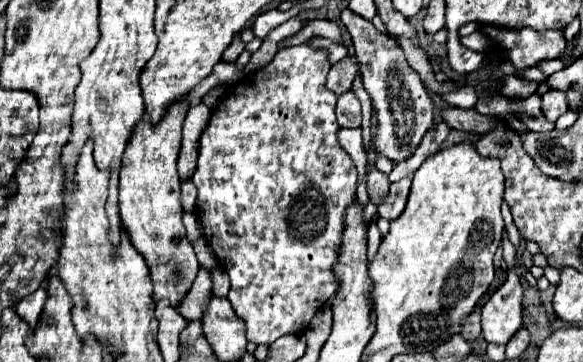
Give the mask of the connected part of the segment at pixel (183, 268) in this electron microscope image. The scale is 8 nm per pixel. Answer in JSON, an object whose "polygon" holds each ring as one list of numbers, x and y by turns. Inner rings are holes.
{"polygon":[[182,96,172,104,172,112,168,112,160,124,148,124,148,118,140,120,136,132,132,132,128,148,124,150,120,168,120,218,132,244,146,258,154,282,154,300,168,298,174,308,190,290,200,268,182,224,184,210,180,204,180,178,176,170,186,114,188,96],[176,276,180,276,180,282,174,280]]}

